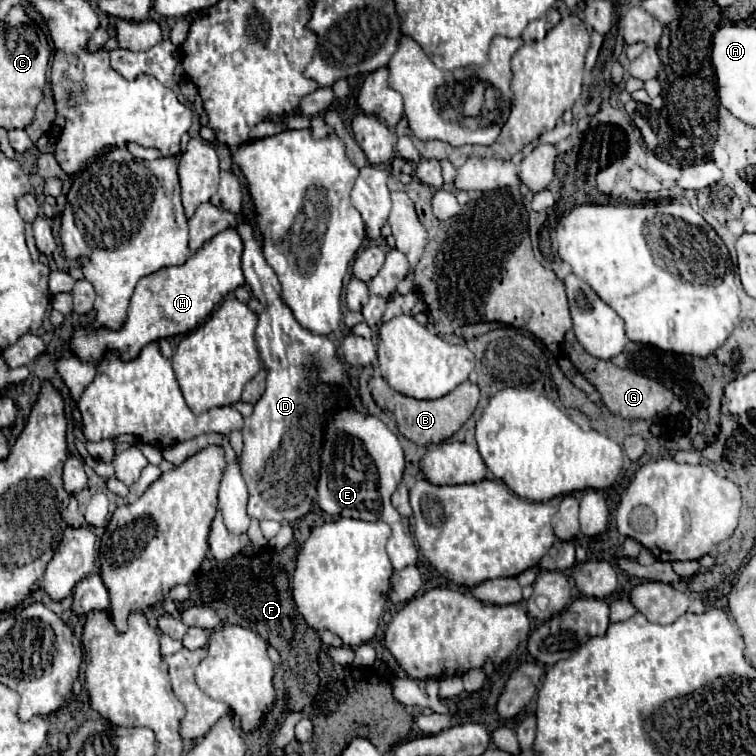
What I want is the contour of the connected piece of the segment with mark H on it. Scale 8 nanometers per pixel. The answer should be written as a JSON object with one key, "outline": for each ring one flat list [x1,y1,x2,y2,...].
{"outline":[[211,202,201,204,189,220,189,252,193,256,181,266,167,266,139,280,129,304,129,320,123,324,121,330,77,330,71,340,75,356,81,360,99,362,109,348,117,348,125,360,131,360,149,342,175,336,177,332,185,334,197,328,229,292,233,292,237,286,243,286,245,282,241,272,243,242,233,228,235,224,237,216,229,214,229,210,221,210]]}

